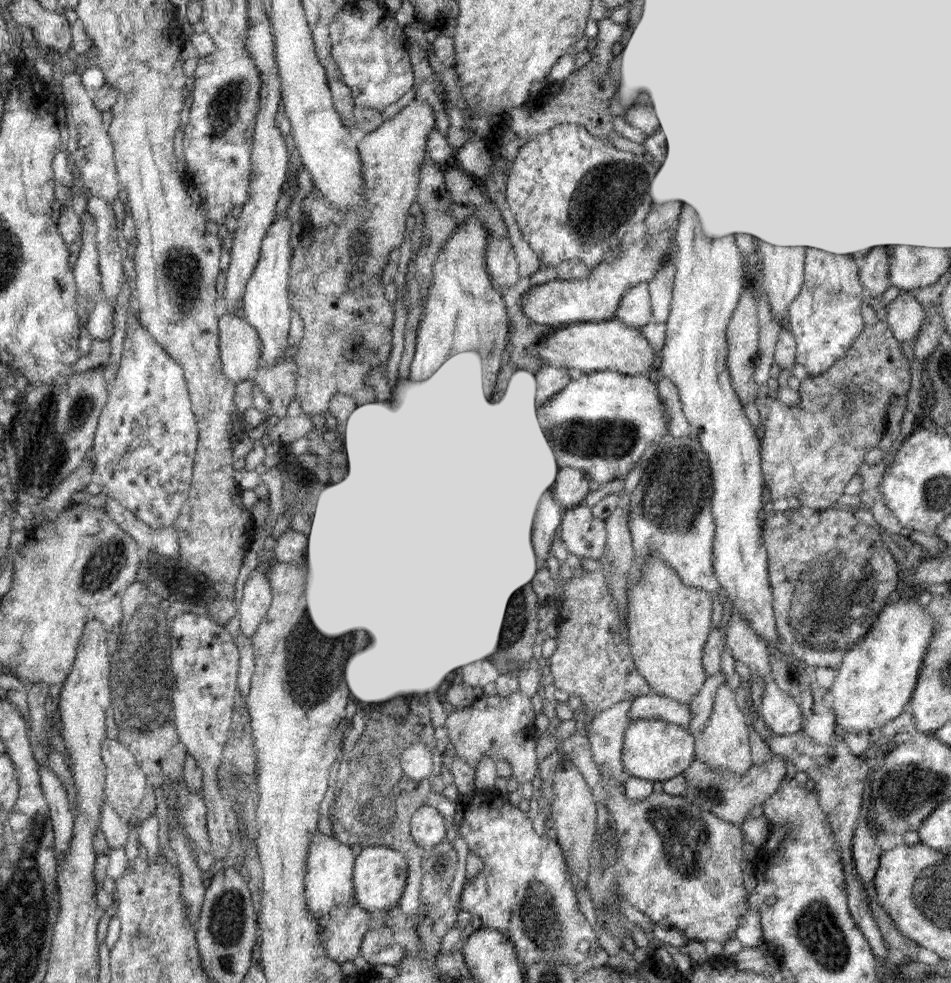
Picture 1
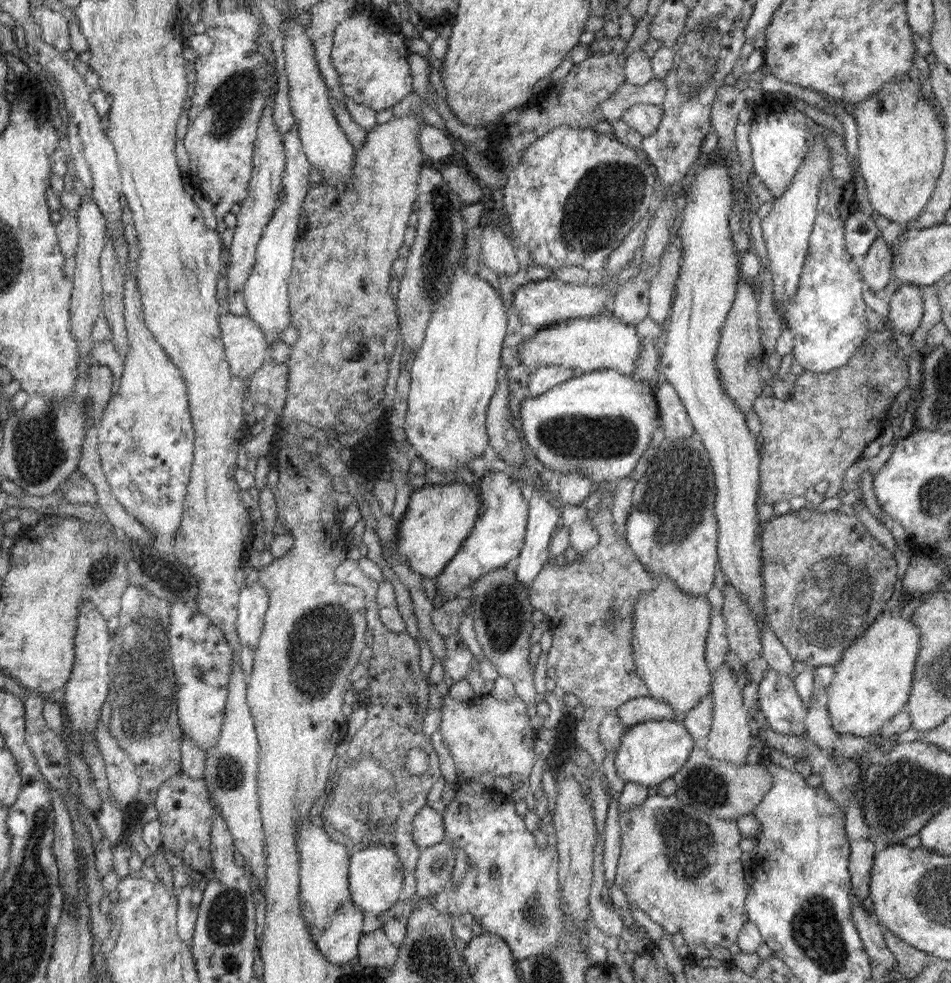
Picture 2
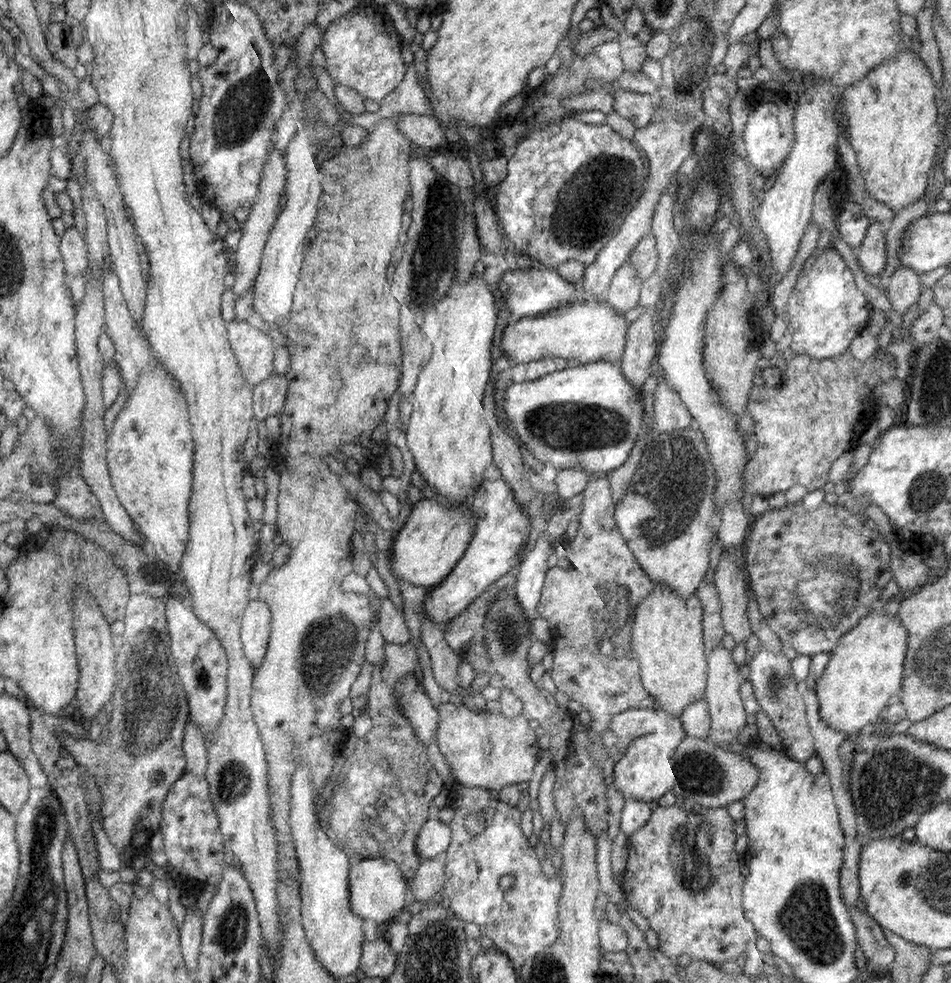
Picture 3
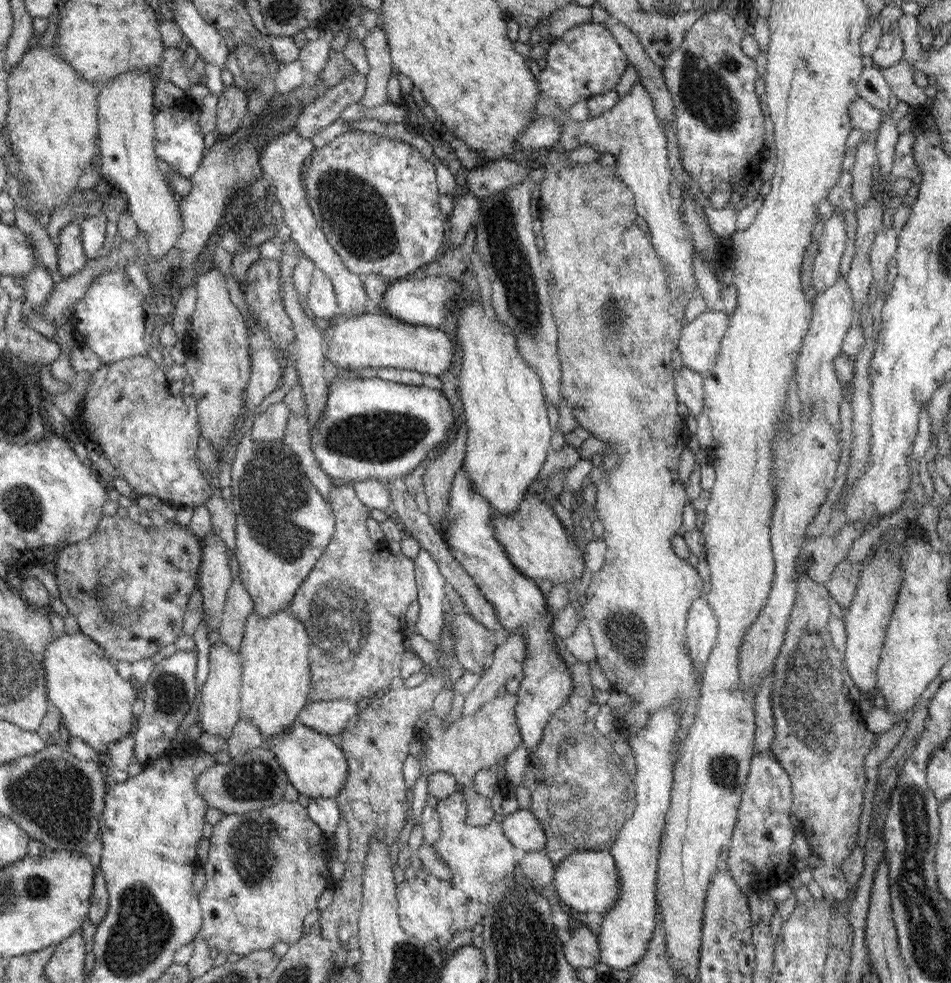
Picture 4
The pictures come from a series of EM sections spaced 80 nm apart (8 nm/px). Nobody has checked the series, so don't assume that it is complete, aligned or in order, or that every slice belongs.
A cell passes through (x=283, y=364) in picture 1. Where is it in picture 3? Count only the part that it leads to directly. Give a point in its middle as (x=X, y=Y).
(x=271, y=396)

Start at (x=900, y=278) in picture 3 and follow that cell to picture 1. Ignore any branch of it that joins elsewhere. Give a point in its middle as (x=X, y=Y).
(x=905, y=314)

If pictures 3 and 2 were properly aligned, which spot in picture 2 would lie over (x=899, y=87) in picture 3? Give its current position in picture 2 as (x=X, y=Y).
(x=904, y=97)

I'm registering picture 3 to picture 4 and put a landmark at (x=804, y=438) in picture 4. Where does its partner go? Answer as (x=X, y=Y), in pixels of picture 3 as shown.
(x=151, y=448)

